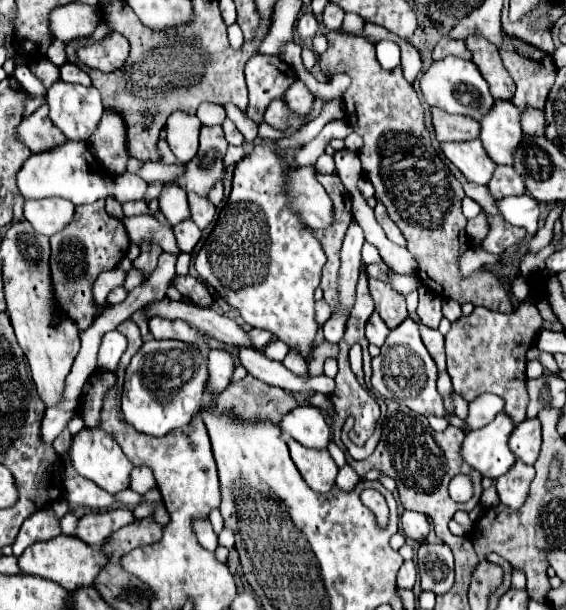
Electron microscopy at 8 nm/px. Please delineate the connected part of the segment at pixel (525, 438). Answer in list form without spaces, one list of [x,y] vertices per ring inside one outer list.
[[[532,419],[532,421],[524,421],[520,423],[512,435],[510,435],[510,451],[514,453],[516,459],[520,459],[526,465],[534,465],[534,461],[538,459],[540,453],[540,421]]]

